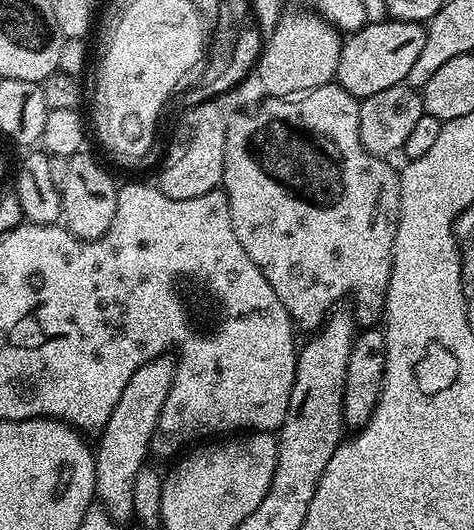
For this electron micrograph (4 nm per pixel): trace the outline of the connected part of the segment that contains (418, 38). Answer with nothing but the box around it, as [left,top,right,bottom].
[336,18,426,101]

